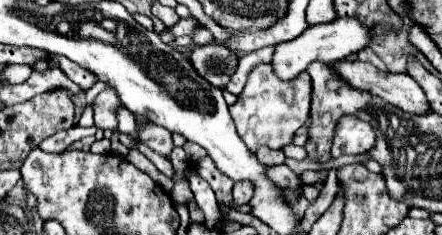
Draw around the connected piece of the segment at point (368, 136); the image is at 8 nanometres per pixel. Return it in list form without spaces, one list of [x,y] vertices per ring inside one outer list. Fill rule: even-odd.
[[[344,116],[336,128],[332,158],[342,154],[364,154],[376,144],[376,134],[368,122],[360,122],[356,116]]]

